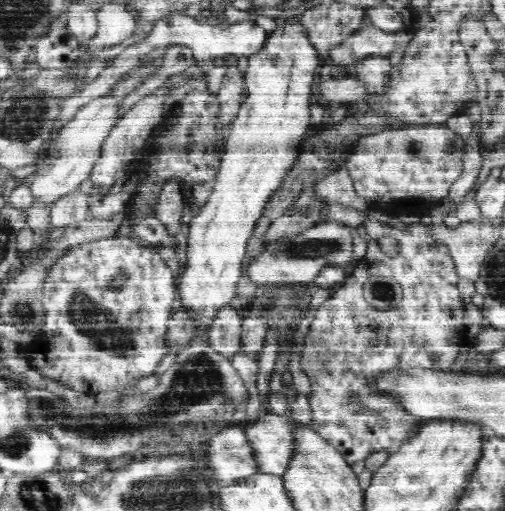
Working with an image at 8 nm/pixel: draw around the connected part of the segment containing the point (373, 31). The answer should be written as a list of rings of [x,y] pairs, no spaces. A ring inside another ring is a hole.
[[[370,25],[360,28],[340,45],[333,47],[329,55],[335,65],[352,65],[372,56],[389,57],[394,51],[405,52],[412,40],[412,31],[402,29],[387,32]]]

